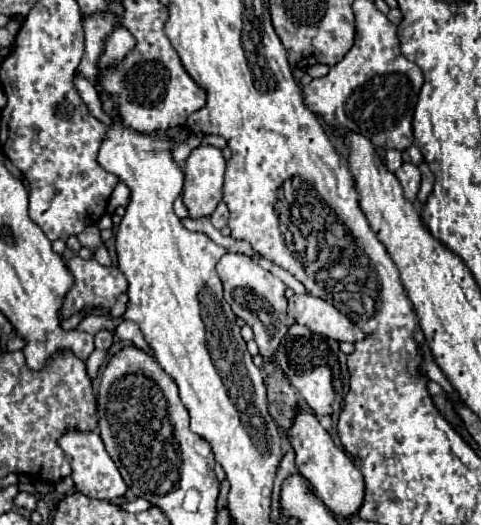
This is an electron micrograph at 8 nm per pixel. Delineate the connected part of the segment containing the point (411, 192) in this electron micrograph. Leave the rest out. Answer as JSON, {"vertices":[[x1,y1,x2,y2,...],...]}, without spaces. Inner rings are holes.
{"vertices":[[404,163,398,171,396,171,396,177,404,189,404,197,414,201,416,195,418,195,418,189,420,189,420,171,416,165,412,163]]}

